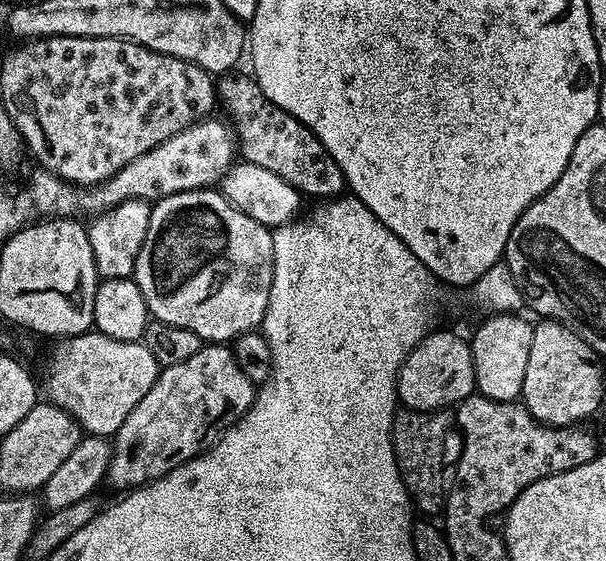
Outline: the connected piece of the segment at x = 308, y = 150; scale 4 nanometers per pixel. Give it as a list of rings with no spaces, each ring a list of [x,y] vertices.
[[[224,76],[218,82],[218,98],[228,109],[238,146],[244,149],[243,161],[258,164],[282,176],[286,184],[299,190],[301,195],[316,200],[328,200],[345,193],[344,174],[330,156],[327,148],[318,140],[318,136],[308,126],[303,126],[294,116],[278,108],[260,90],[260,86],[251,77],[232,78]]]

